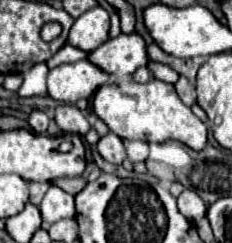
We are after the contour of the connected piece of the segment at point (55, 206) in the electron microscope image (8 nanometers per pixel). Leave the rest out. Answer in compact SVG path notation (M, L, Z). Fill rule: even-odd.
M52 186L42 204L40 204L40 212L42 218L50 224L62 220L62 218L74 218L76 216L76 208L74 208L74 196L70 196L68 192L60 190L58 186Z

